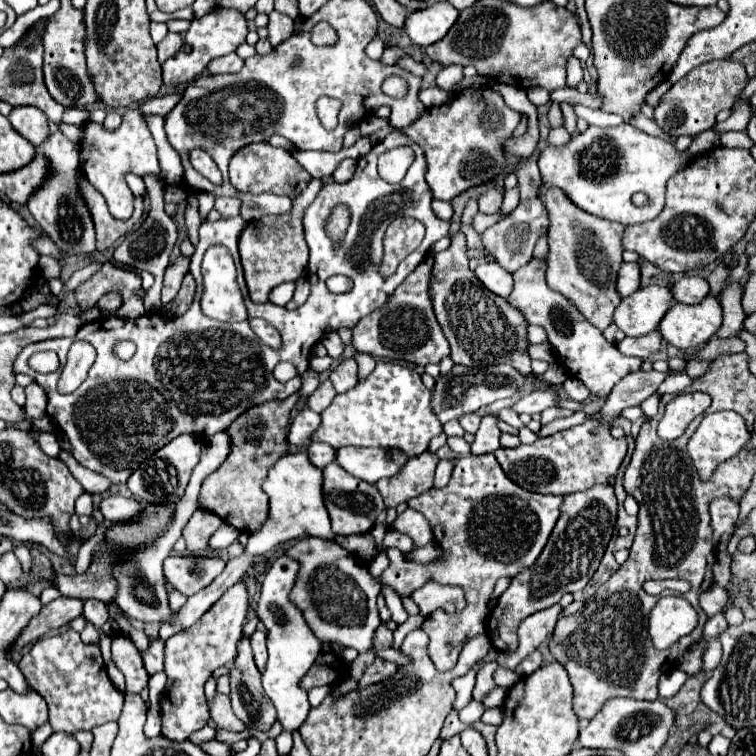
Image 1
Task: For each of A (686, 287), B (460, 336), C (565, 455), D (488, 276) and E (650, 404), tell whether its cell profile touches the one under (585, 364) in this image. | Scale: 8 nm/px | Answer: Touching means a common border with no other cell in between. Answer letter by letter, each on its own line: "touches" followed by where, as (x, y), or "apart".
A: apart
B: touches (519, 311)
C: apart
D: touches (513, 285)
E: apart

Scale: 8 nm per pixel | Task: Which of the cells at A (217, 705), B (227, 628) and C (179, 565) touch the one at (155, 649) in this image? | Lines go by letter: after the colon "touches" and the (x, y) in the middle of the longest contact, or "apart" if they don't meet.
A: apart
B: touches (163, 655)
C: apart

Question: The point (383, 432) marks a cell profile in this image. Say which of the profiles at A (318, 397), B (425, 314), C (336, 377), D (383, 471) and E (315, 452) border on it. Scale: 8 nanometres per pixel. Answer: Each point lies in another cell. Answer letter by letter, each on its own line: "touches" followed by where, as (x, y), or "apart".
A: touches (330, 403)
B: touches (387, 359)
C: touches (349, 389)
D: touches (376, 446)
E: touches (325, 443)

